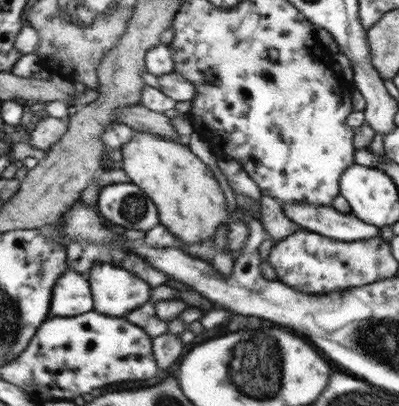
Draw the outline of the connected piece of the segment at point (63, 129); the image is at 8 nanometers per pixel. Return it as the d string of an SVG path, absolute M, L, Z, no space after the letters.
M49 117L35 119L30 128L30 142L27 143L33 149L45 152L51 150L55 144L59 144L63 135L67 134L70 125L70 117L57 118Z

